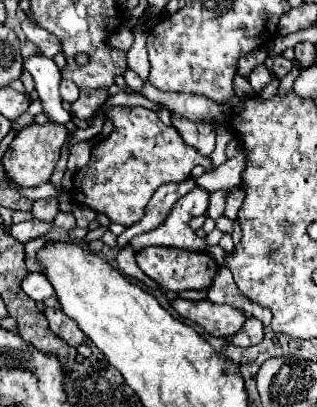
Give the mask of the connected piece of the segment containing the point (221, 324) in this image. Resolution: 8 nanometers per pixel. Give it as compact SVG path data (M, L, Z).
M181 298L173 300L171 304L181 318L203 326L211 336L219 336L219 338L229 338L237 334L247 320L247 316L241 310L229 304L213 304L209 300L191 302Z

